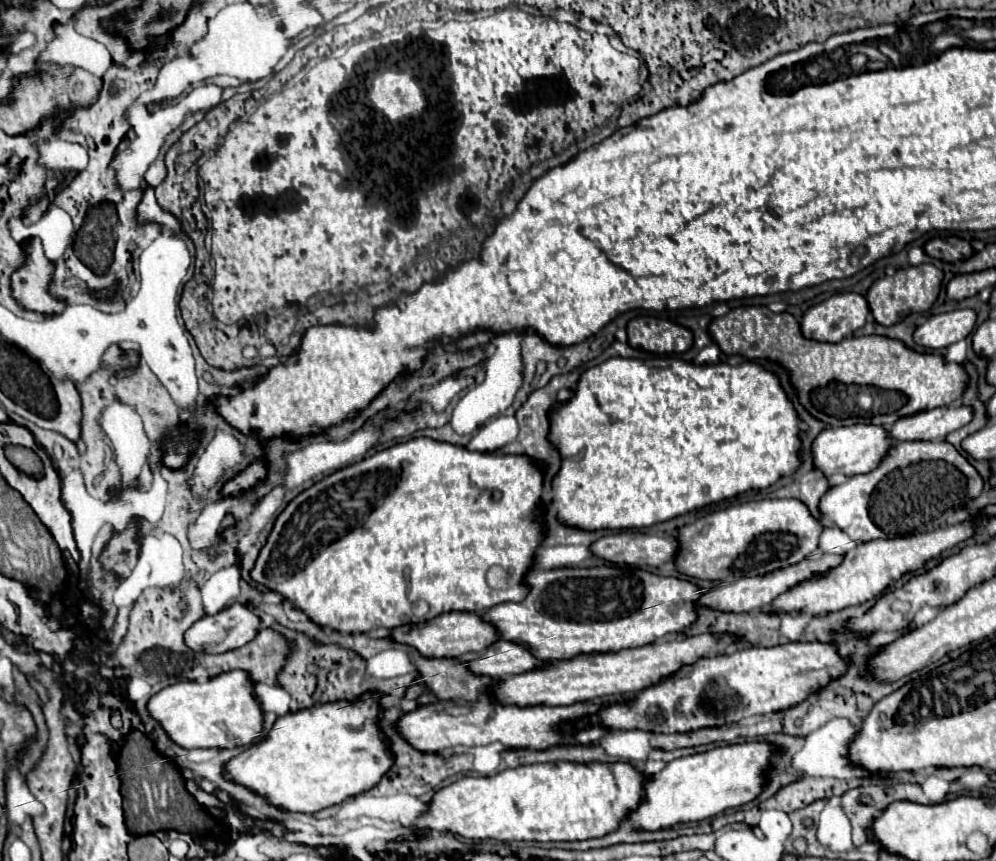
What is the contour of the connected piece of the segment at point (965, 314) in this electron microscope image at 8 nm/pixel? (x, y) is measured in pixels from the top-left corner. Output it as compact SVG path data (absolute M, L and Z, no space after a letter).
M957 309L931 317L915 331L915 343L929 349L949 347L973 333L977 313L973 309Z

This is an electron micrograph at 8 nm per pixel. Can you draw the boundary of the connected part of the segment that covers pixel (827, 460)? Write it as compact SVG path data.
M855 423L855 425L845 425L845 427L831 427L817 435L813 443L813 461L815 461L815 467L821 469L827 477L835 473L859 475L859 473L869 473L875 467L879 467L885 455L889 453L889 449L893 447L895 443L889 437L889 431L881 425Z

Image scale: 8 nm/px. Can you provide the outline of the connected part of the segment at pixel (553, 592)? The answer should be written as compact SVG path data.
M601 565L601 567L567 567L567 569L541 569L535 573L535 569L529 573L529 585L531 591L529 595L521 601L521 603L501 603L497 607L491 607L489 611L483 613L483 619L489 619L489 623L493 623L497 627L497 635L501 635L501 639L523 645L525 649L529 649L535 657L543 659L543 661L553 661L553 659L573 659L577 655L591 655L591 653L615 653L621 649L629 649L629 647L641 647L647 643L653 643L655 639L661 639L667 633L677 633L677 631L687 631L693 627L693 623L699 617L699 599L703 595L703 589L699 589L693 581L689 579L681 579L681 577L663 577L663 575L655 575L643 569L631 569L629 565Z

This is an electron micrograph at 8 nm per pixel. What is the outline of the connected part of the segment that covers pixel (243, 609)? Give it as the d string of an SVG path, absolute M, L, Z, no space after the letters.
M233 603L217 615L205 615L185 633L185 643L195 651L225 653L253 641L261 617L245 603Z

